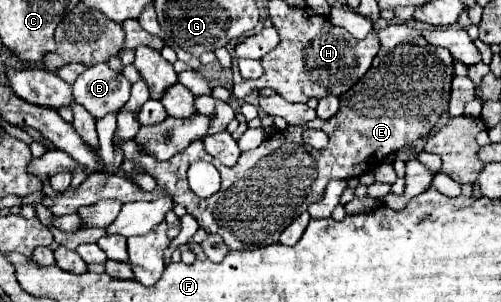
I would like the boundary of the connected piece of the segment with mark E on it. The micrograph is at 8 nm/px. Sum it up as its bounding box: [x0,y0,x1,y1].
[118,24,454,250]

